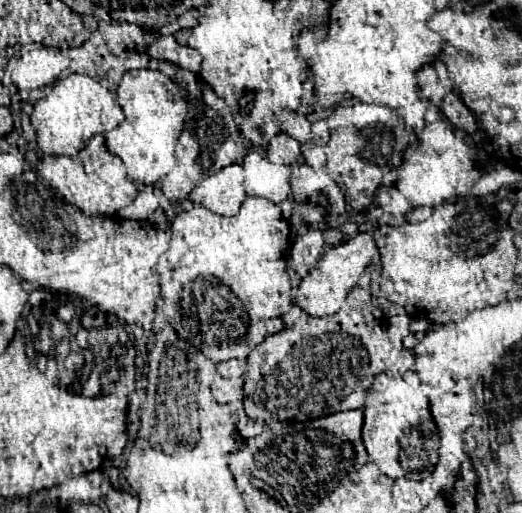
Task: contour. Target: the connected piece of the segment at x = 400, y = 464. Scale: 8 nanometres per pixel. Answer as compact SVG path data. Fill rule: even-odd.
M378 376L372 394L368 396L368 404L364 408L364 418L366 418L366 430L368 430L368 440L366 450L372 456L372 460L378 464L382 474L388 478L406 478L410 472L422 472L428 470L432 472L438 460L438 436L436 436L436 426L430 420L430 408L428 400L424 396L424 390L418 386L410 386L404 382L404 378L394 378L394 376Z

